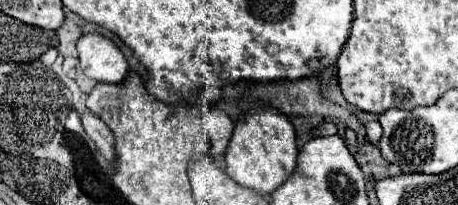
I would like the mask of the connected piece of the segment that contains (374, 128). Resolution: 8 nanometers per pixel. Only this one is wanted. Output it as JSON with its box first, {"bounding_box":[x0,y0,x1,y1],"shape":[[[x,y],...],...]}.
{"bounding_box":[365,121,383,145],"shape":[[[367,121],[365,123],[365,131],[367,131],[367,139],[373,143],[373,145],[379,145],[379,139],[383,135],[383,129],[377,121]]]}

